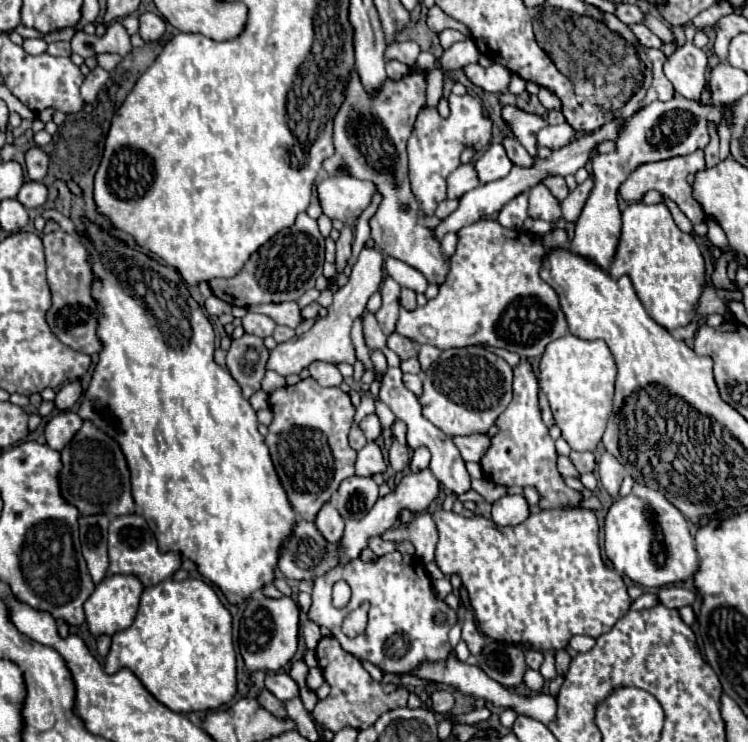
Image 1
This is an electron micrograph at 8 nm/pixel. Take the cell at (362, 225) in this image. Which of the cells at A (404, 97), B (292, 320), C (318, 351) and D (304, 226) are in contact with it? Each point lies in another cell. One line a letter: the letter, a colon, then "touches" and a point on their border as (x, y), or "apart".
A: touches (374, 213)
B: apart
C: touches (357, 256)
D: apart

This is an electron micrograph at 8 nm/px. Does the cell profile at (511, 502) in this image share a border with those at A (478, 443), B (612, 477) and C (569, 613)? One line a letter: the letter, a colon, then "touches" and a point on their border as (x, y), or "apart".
A: apart
B: apart
C: touches (508, 525)

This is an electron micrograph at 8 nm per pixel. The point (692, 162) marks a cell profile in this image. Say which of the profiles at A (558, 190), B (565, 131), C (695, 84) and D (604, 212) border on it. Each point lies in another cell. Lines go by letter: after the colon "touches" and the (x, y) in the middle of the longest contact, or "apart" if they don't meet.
A: apart
B: apart
C: apart
D: touches (653, 161)

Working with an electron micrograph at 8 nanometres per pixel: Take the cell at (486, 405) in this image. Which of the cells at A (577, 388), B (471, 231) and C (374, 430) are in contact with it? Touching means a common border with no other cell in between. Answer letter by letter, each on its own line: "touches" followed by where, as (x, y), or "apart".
A: apart
B: touches (466, 345)
C: apart

